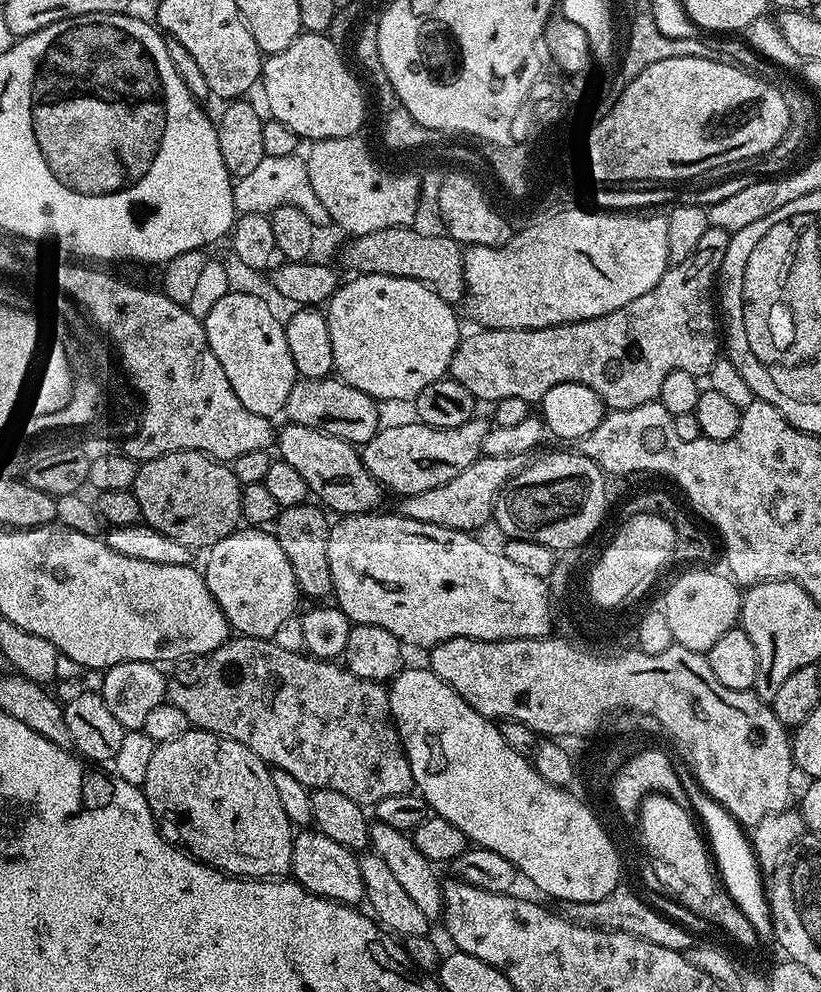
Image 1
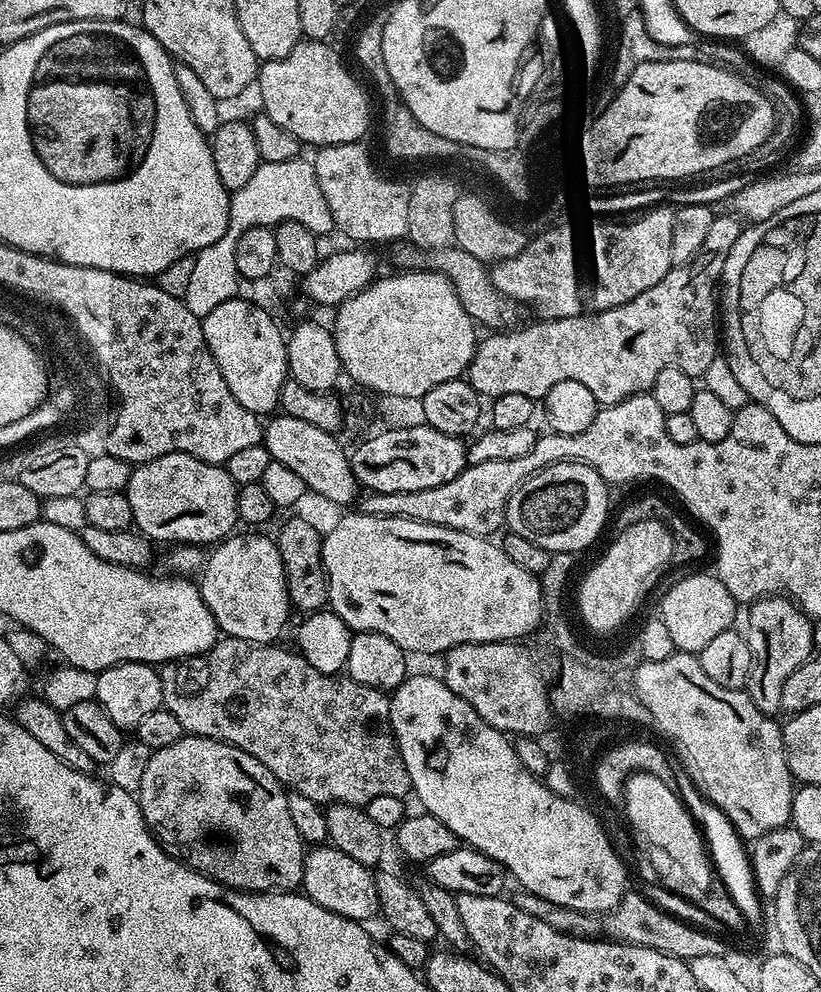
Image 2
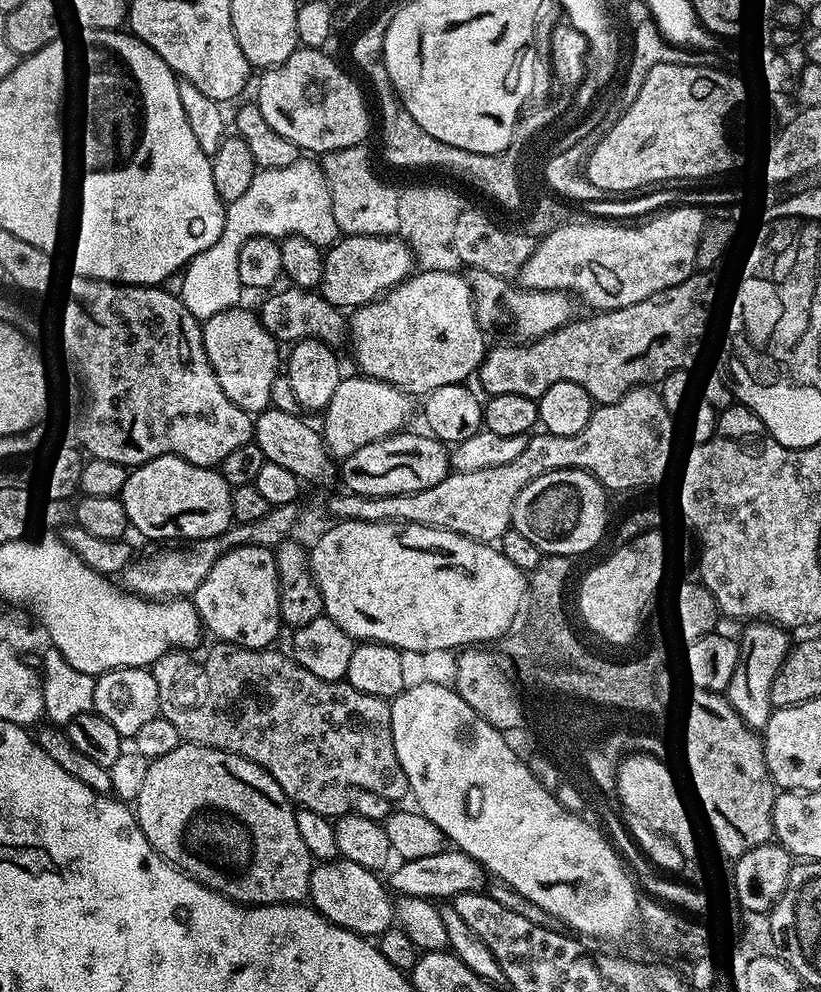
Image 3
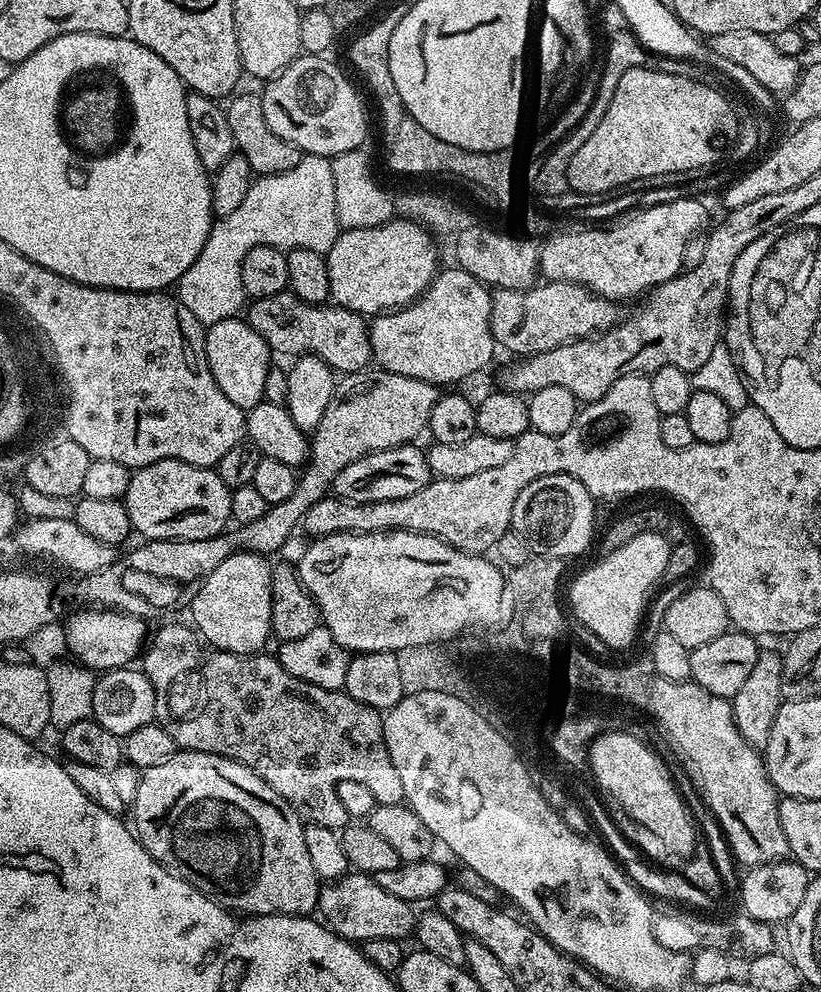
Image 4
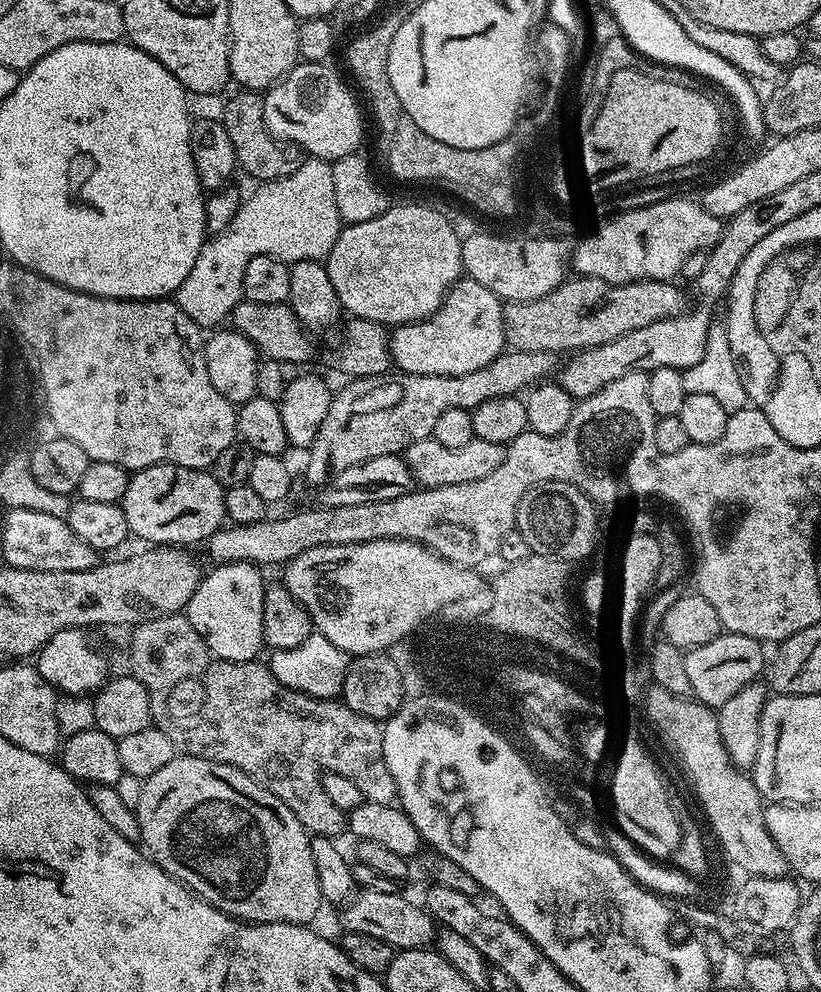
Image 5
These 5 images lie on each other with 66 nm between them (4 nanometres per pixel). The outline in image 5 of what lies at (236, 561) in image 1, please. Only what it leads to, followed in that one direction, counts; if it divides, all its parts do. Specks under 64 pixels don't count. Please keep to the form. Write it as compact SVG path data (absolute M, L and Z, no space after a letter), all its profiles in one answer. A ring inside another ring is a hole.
M246 562L217 564L213 572L203 577L190 598L186 615L188 621L198 630L206 642L209 653L216 660L229 660L237 664L257 659L260 648L265 647L262 638L262 602L266 579L259 567Z

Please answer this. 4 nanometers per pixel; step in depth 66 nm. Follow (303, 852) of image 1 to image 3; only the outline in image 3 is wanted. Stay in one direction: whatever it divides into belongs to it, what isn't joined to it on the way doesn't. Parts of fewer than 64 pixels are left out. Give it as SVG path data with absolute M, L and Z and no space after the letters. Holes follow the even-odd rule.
M343 858L335 862L320 862L313 867L308 900L311 907L330 922L365 938L379 937L394 924L394 900L385 881L377 873Z

